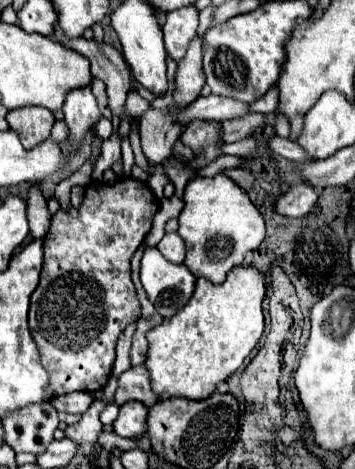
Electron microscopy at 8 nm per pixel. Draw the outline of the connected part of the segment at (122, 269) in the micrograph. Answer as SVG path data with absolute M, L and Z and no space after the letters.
M118 178L114 184L92 182L86 186L84 198L78 206L78 216L72 216L62 208L52 216L50 230L44 238L42 276L38 288L32 294L28 316L30 330L34 330L32 338L40 350L42 364L50 372L50 384L46 388L48 400L78 390L96 392L106 386L116 360L118 336L140 316L140 304L130 280L130 258L150 232L156 212L158 202L144 182L134 178Z

